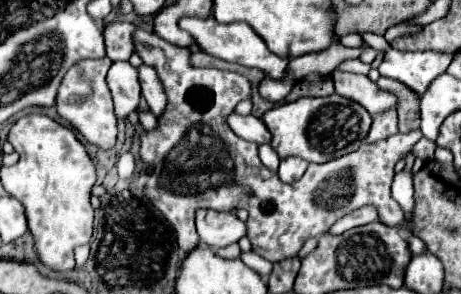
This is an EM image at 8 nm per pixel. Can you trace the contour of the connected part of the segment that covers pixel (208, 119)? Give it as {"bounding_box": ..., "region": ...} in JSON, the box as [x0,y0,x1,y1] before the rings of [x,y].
{"bounding_box":[134,28,422,262],"region":[[[142,28],[134,30],[134,52],[142,58],[144,64],[152,64],[162,80],[164,92],[168,96],[166,112],[158,116],[158,126],[154,130],[140,132],[140,160],[152,166],[148,182],[144,186],[146,198],[166,216],[166,220],[174,226],[178,234],[180,250],[192,252],[198,248],[200,238],[196,232],[194,216],[196,210],[236,210],[246,208],[250,212],[248,220],[248,238],[252,242],[252,250],[270,262],[280,262],[300,252],[302,244],[312,236],[322,236],[338,218],[354,212],[362,206],[374,206],[380,214],[380,222],[388,226],[400,226],[404,222],[404,212],[398,202],[390,196],[390,186],[394,180],[394,164],[400,160],[404,152],[410,152],[412,146],[422,138],[420,130],[408,134],[394,134],[386,140],[364,144],[352,154],[346,154],[338,160],[330,160],[324,164],[310,164],[304,176],[292,184],[280,182],[278,174],[268,170],[258,158],[258,146],[254,142],[246,142],[238,138],[230,126],[226,124],[226,116],[234,112],[234,106],[240,100],[252,98],[252,84],[248,78],[236,72],[222,72],[210,68],[194,68],[190,66],[190,50],[174,44],[166,44],[156,34],[150,34]]]}

